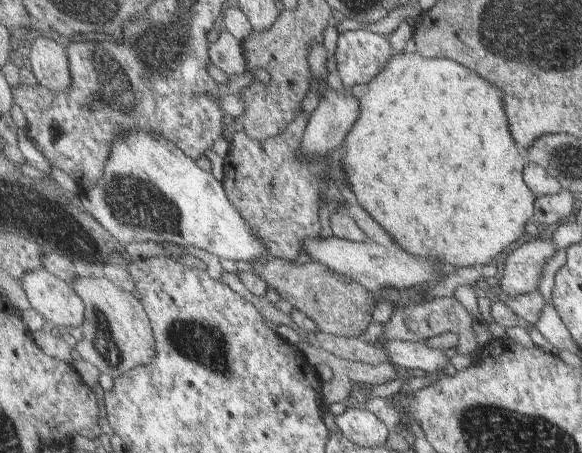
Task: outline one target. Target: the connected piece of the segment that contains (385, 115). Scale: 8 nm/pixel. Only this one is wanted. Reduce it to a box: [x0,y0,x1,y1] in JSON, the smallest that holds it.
[343,51,538,271]

